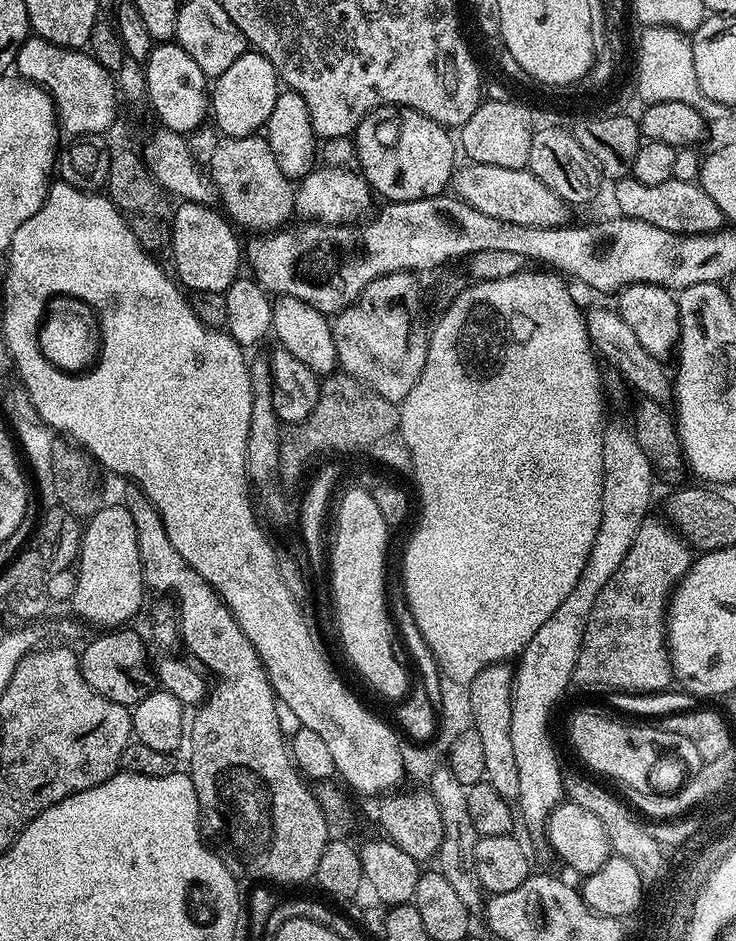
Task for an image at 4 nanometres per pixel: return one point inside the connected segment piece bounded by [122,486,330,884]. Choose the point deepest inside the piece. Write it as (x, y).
(277, 829)

